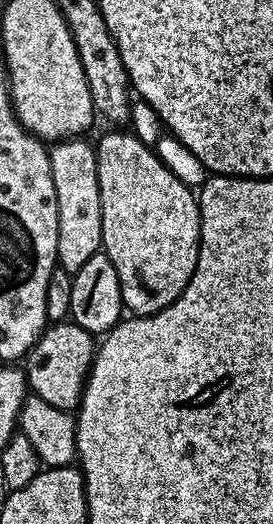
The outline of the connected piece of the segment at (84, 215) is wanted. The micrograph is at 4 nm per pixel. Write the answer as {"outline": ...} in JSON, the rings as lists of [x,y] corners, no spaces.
{"outline":[[[72,137],[70,140],[56,141],[50,147],[51,171],[53,172],[53,188],[57,188],[57,266],[60,271],[68,270],[68,275],[76,272],[89,261],[89,256],[100,253],[103,245],[101,236],[101,196],[97,180],[96,147],[86,142],[86,137]]]}

